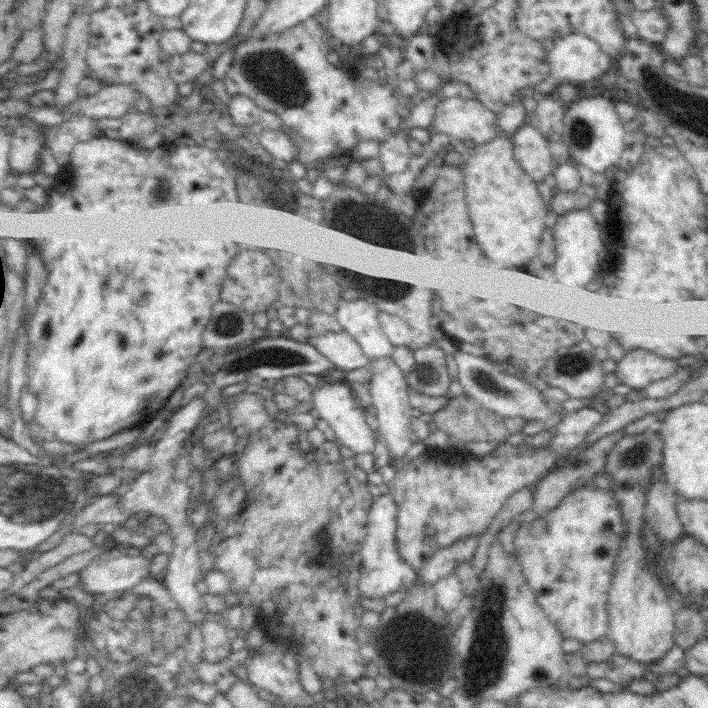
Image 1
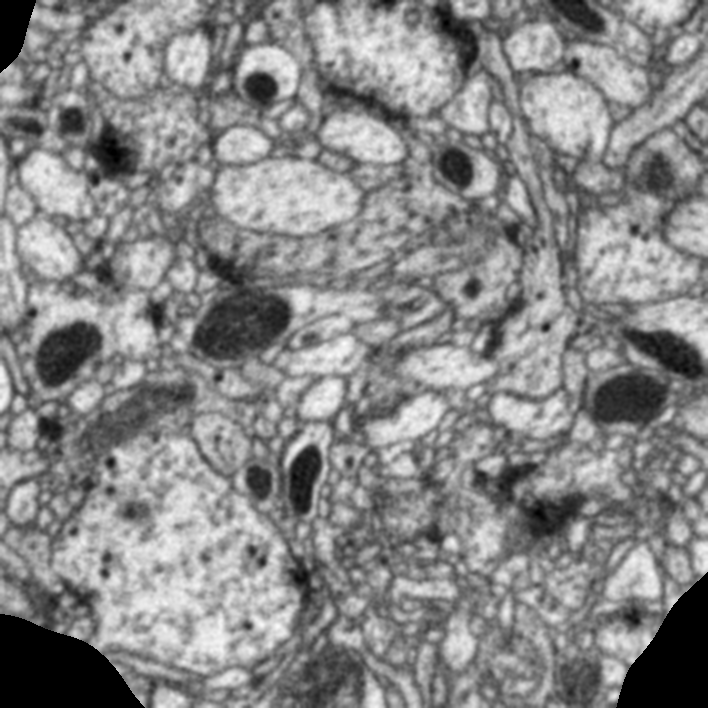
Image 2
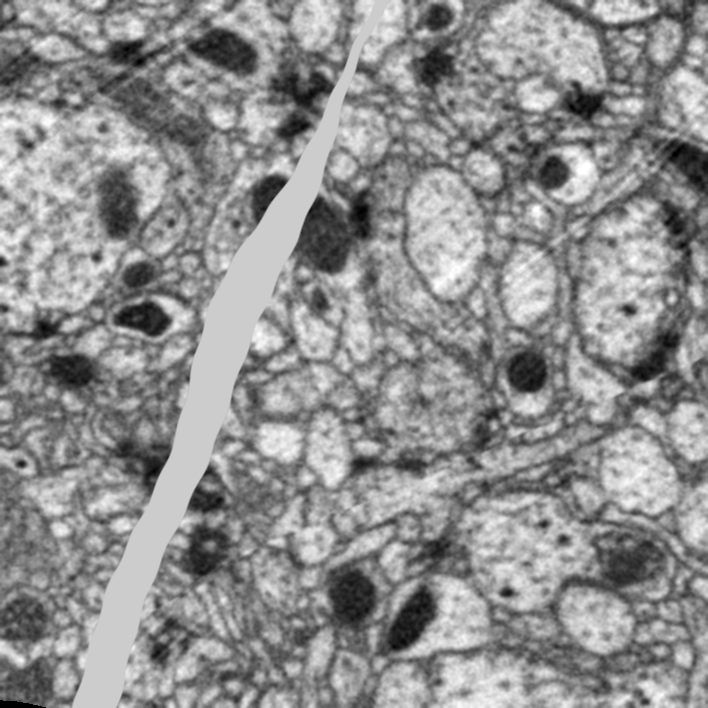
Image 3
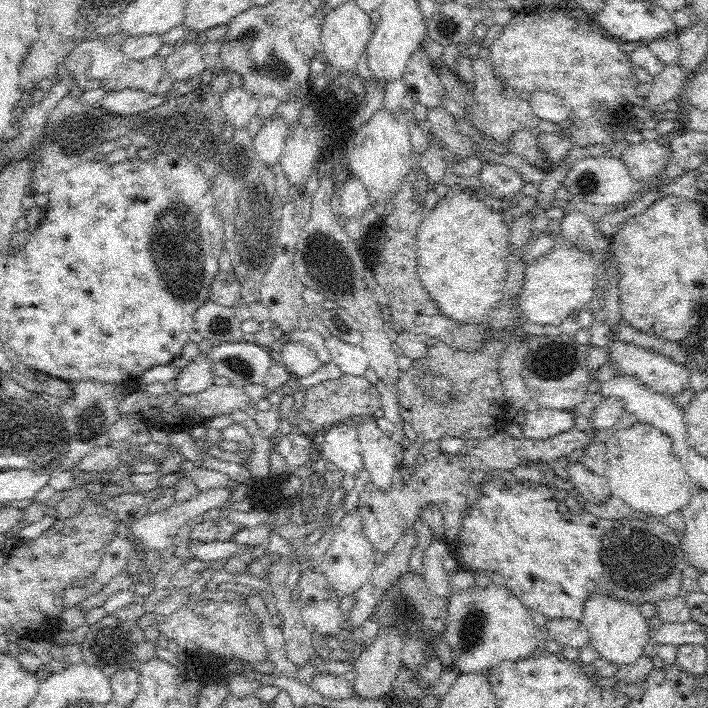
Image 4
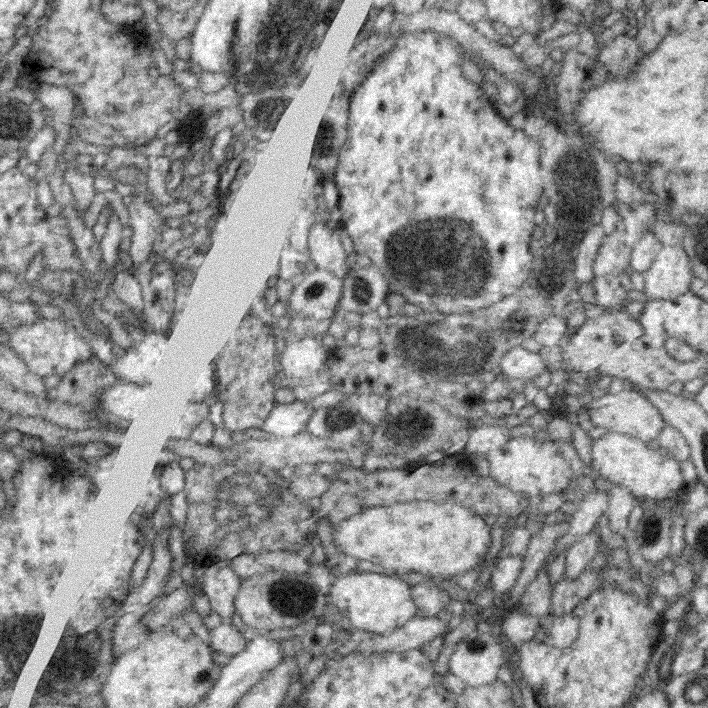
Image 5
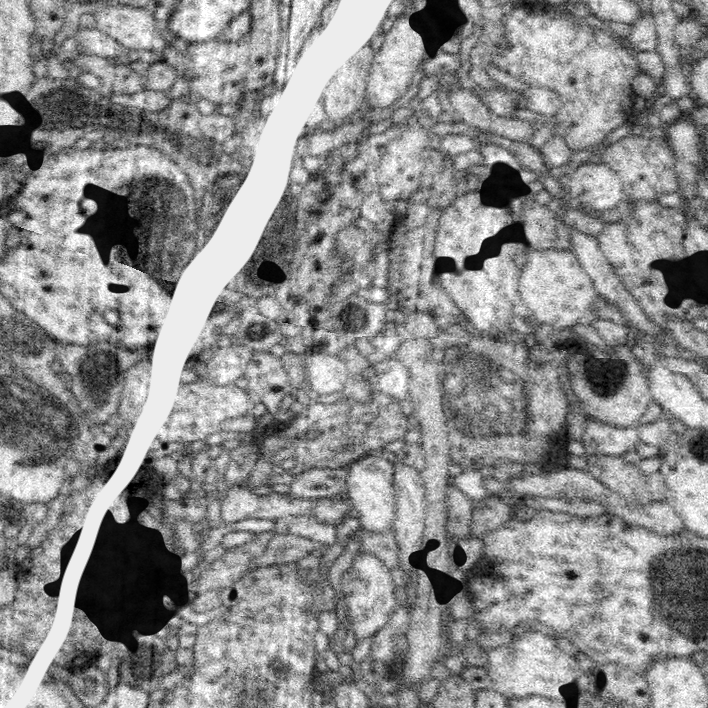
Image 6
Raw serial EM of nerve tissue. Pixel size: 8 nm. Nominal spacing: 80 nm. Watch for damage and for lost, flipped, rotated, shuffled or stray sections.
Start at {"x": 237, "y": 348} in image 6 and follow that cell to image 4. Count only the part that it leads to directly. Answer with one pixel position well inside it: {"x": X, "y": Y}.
{"x": 193, "y": 378}

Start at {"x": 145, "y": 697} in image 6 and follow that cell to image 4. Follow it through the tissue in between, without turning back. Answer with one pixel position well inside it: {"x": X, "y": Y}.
{"x": 81, "y": 683}

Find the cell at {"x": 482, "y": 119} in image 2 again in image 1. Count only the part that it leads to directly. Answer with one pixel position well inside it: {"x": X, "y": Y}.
{"x": 640, "y": 367}

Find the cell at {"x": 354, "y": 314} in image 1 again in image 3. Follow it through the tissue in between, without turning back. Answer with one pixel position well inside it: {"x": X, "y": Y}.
{"x": 316, "y": 339}

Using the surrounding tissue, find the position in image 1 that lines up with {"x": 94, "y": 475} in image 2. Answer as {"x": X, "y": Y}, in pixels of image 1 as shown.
{"x": 177, "y": 143}

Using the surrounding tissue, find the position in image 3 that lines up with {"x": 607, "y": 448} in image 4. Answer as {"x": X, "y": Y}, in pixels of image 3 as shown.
{"x": 597, "y": 450}

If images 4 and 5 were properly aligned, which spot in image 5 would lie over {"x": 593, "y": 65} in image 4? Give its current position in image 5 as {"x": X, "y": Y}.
{"x": 599, "y": 688}

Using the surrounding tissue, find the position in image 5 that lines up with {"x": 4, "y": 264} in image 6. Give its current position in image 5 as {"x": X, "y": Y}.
{"x": 438, "y": 56}

